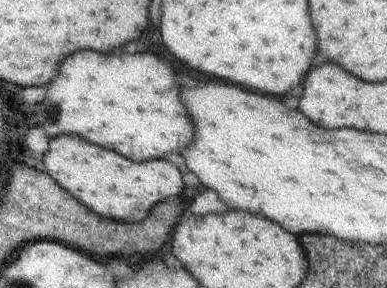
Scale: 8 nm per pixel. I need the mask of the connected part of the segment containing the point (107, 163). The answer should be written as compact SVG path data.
M78 136L52 138L50 152L44 154L44 168L92 212L116 222L140 222L156 202L162 202L166 196L178 196L184 190L180 170L174 164L166 160L132 162Z

